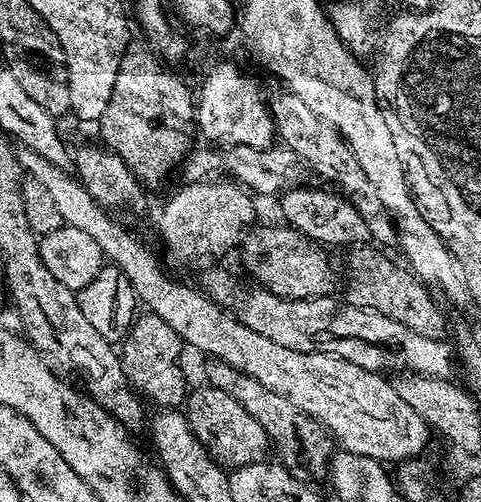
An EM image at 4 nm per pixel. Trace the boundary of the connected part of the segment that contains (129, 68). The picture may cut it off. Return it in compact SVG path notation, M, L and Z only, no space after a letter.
M135 45L127 46L126 52L120 57L120 69L116 73L116 85L112 85L112 101L108 101L108 109L104 109L102 118L100 120L100 128L102 127L102 139L101 142L105 144L107 148L114 155L118 156L120 160L124 161L124 165L130 167L130 171L134 174L139 183L145 185L147 188L154 187L158 183L158 179L162 179L170 170L177 168L179 164L183 162L184 156L191 150L192 144L190 144L190 131L192 135L192 128L195 126L194 122L194 107L192 106L192 99L186 96L186 87L173 75L170 70L167 69L160 62L157 55L149 46L141 45L142 47L134 47Z

